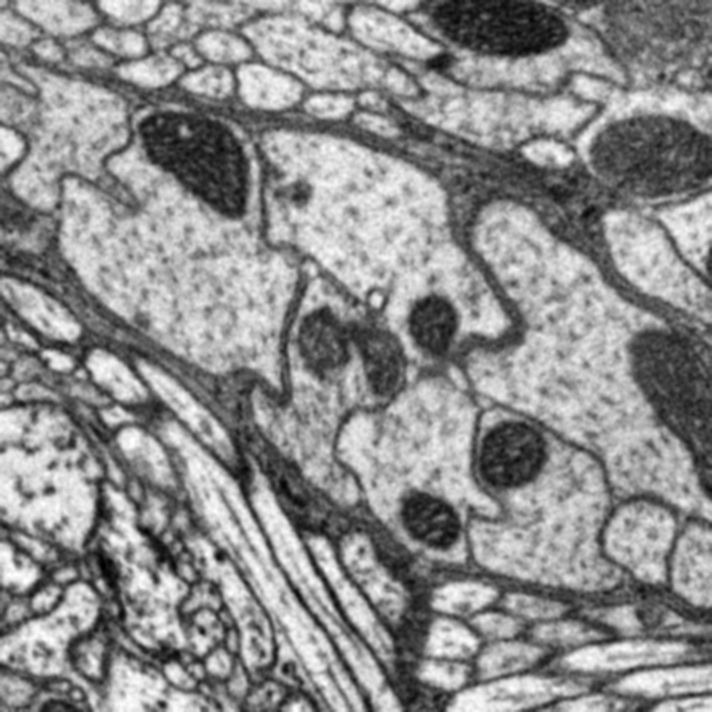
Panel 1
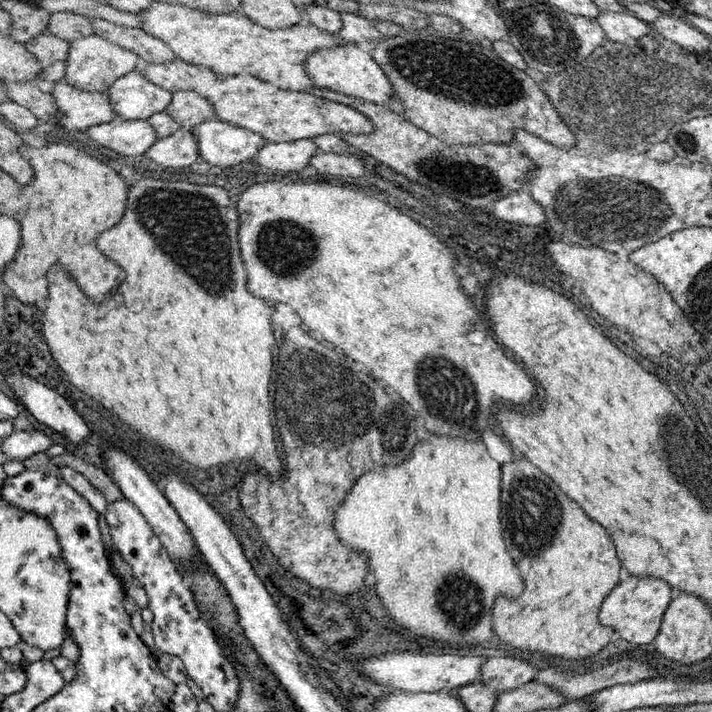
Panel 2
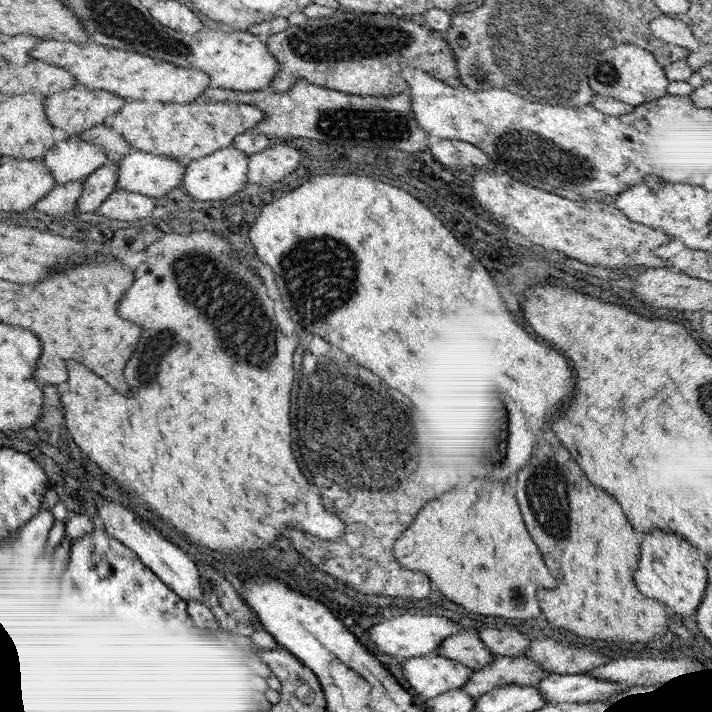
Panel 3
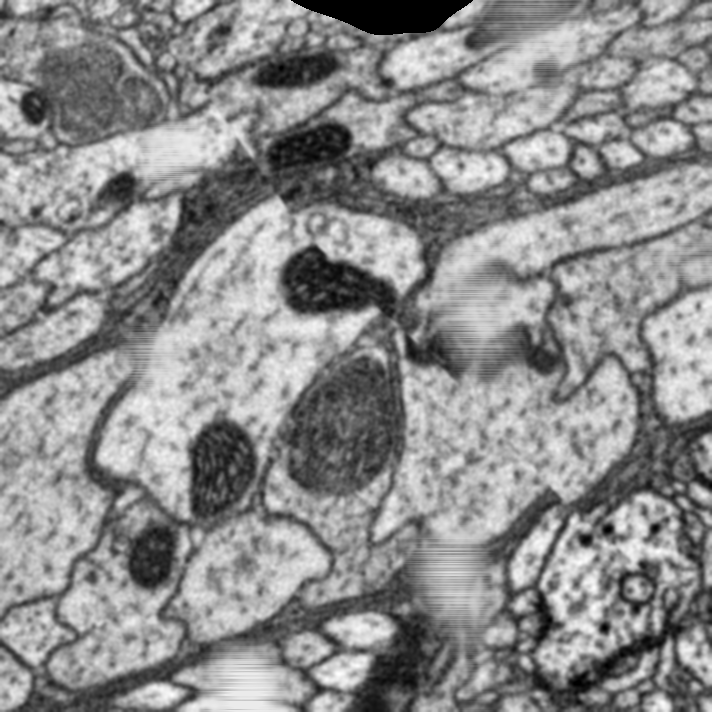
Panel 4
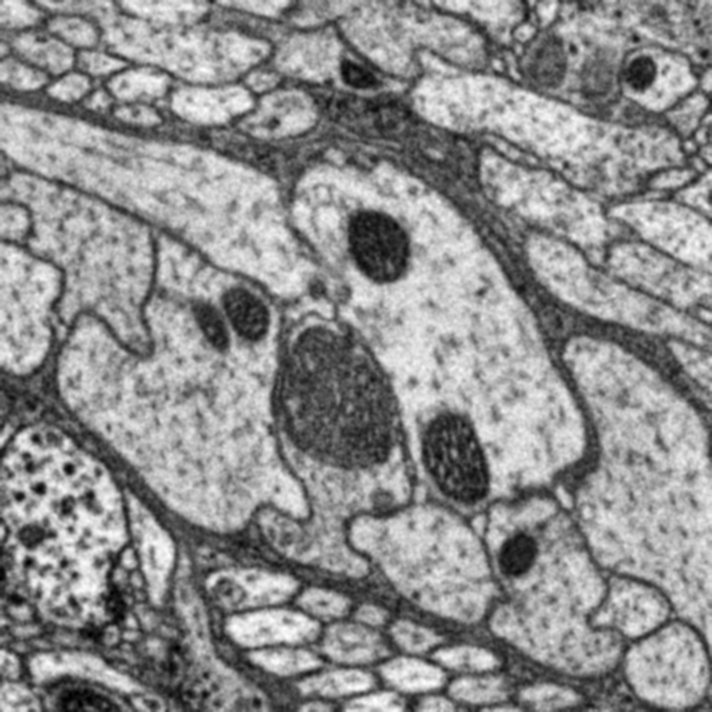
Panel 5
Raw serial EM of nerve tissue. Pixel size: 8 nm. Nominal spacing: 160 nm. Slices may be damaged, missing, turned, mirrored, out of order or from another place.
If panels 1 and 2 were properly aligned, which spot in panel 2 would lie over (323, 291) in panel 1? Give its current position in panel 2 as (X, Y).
(302, 338)

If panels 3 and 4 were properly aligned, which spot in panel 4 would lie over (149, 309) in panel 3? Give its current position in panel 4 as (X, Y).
(544, 286)

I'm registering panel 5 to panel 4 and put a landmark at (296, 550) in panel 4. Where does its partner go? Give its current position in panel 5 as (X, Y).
(372, 511)

